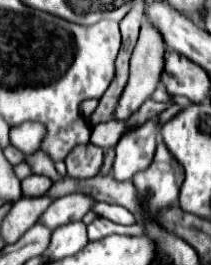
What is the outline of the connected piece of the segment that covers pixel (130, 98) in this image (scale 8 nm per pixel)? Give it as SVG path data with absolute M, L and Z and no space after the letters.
M145 19L141 25L139 41L131 55L131 71L129 83L119 99L115 119L127 119L133 111L137 111L143 101L151 97L155 85L161 79L165 67L165 41L159 29Z

